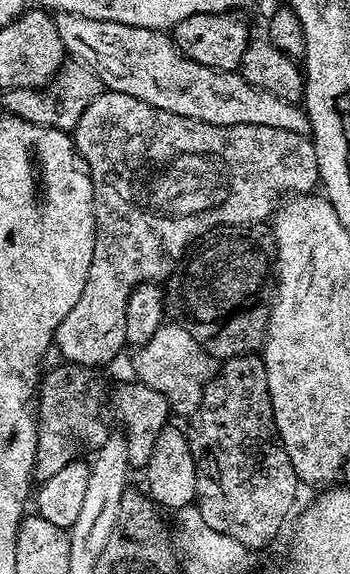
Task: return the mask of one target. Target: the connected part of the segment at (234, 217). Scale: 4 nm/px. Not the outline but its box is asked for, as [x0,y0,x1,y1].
[54,89,320,368]

